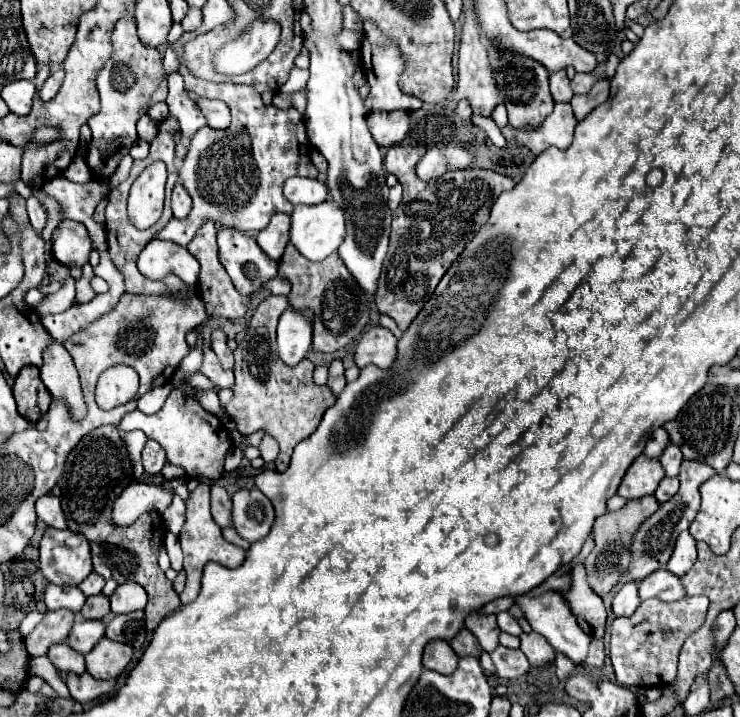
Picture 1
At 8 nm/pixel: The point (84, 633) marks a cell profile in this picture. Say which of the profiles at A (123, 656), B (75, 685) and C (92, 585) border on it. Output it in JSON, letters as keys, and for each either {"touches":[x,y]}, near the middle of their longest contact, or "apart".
{"A":{"touches":[94,645]},"B":"apart","C":"apart"}

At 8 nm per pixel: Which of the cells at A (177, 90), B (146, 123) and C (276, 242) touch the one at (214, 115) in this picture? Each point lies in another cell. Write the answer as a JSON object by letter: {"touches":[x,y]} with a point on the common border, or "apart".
{"A":{"touches":[202,113]},"B":"apart","C":"apart"}

